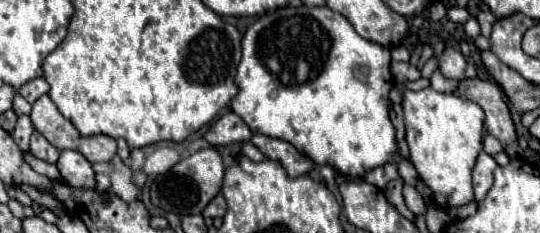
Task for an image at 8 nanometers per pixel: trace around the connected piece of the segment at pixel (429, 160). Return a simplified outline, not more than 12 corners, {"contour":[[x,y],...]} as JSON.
{"contour":[[407,90],[411,162],[444,209],[473,200],[483,110]]}

